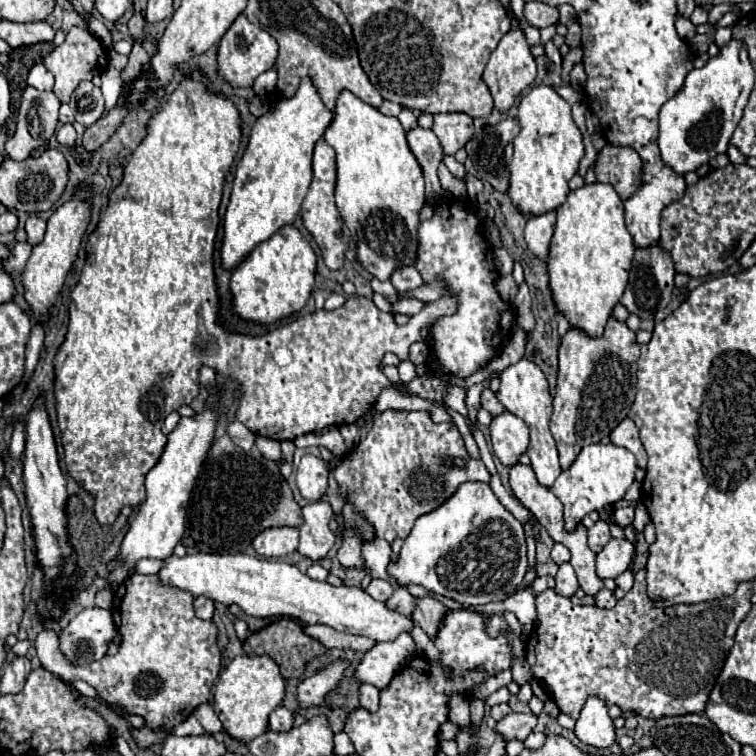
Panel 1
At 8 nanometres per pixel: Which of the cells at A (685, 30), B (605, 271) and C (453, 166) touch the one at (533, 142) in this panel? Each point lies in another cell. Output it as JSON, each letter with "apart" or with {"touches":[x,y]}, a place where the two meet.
{"A":"apart","B":{"touches":[565,201]},"C":"apart"}

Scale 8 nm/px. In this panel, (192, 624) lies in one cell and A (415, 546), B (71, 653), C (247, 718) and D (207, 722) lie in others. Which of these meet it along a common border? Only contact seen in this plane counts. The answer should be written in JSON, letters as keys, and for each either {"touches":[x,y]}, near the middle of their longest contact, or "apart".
{"A":"apart","B":{"touches":[69,660]},"C":{"touches":[215,683]},"D":{"touches":[201,704]}}

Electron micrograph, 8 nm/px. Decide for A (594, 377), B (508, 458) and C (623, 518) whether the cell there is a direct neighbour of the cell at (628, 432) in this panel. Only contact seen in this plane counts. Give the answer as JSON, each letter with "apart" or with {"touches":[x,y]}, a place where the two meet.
{"A":{"touches":[617,425]},"B":"apart","C":"apart"}

